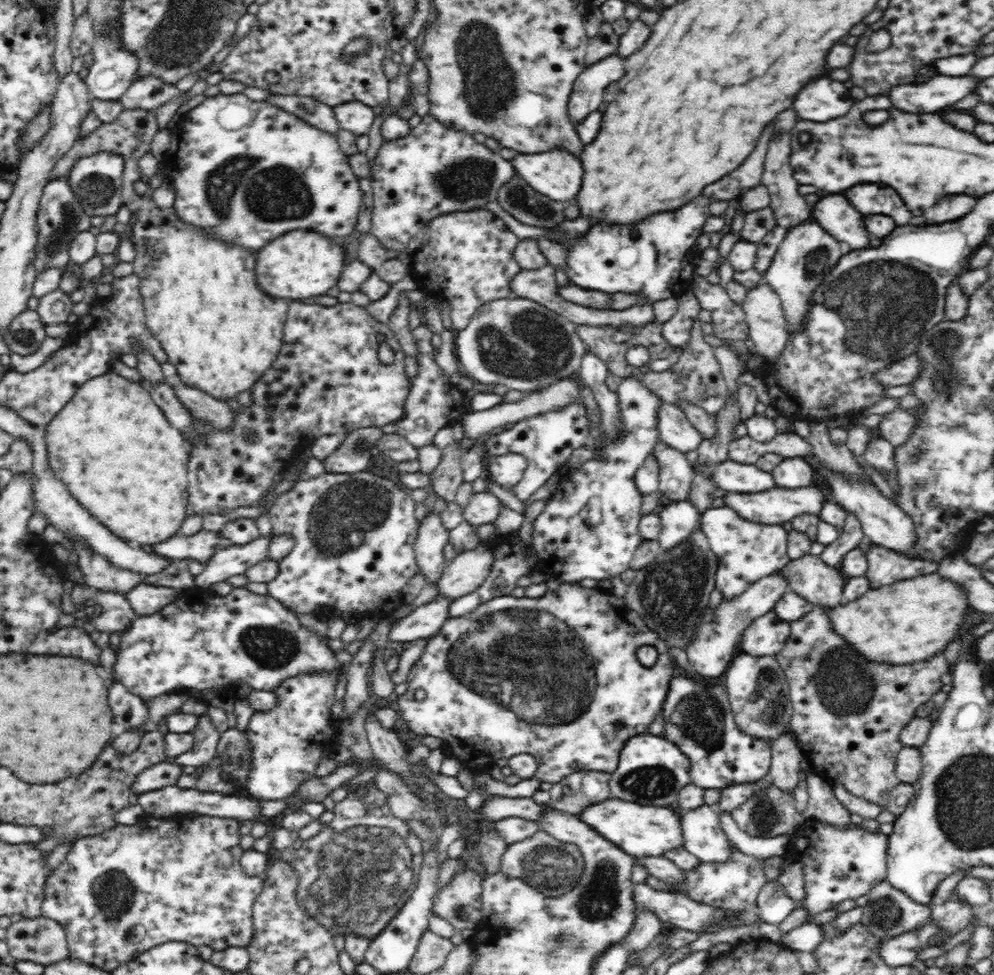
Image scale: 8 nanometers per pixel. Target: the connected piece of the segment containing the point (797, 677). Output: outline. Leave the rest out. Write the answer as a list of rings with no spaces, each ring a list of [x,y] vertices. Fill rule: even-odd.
[[[815,606],[801,620],[789,624],[788,642],[775,654],[786,673],[792,701],[789,732],[795,734],[804,757],[812,764],[814,775],[829,784],[839,782],[850,794],[885,807],[889,803],[890,791],[901,783],[895,771],[898,752],[904,747],[900,732],[916,717],[916,708],[930,701],[942,689],[941,677],[951,670],[948,660],[943,652],[912,664],[868,660],[835,630],[833,620],[822,606]]]

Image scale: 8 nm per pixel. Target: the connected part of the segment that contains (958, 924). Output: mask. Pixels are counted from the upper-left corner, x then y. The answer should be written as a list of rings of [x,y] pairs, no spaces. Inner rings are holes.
[[[949,898],[947,903],[943,905],[932,905],[931,915],[928,920],[933,920],[940,928],[942,928],[942,936],[948,934],[958,934],[962,932],[966,925],[970,922],[972,916],[972,904],[964,903],[964,901]]]

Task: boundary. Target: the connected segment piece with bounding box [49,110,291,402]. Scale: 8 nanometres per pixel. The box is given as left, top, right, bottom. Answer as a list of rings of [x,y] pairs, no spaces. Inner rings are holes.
[[[124,110],[114,122],[102,124],[90,136],[79,139],[74,147],[57,160],[49,180],[68,174],[78,159],[92,156],[96,152],[107,150],[123,156],[125,162],[120,194],[123,206],[132,213],[129,235],[136,250],[132,263],[133,272],[140,277],[147,327],[163,346],[167,361],[176,367],[177,376],[184,386],[187,384],[198,390],[210,392],[211,396],[228,402],[234,400],[236,394],[248,392],[248,388],[252,388],[252,382],[269,368],[269,364],[276,357],[281,348],[284,323],[291,301],[288,298],[266,296],[256,286],[256,254],[246,252],[238,246],[228,246],[224,242],[206,238],[197,226],[180,220],[176,216],[174,206],[160,209],[150,191],[145,192],[144,196],[135,192],[134,182],[144,179],[138,167],[138,160],[150,152],[151,143],[158,131],[155,111]]]

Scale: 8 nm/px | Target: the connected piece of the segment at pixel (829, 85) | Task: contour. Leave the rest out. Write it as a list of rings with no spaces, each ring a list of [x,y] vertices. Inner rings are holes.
[[[820,78],[798,92],[794,100],[794,110],[802,120],[820,122],[820,120],[832,120],[832,116],[844,116],[844,112],[848,112],[852,104],[854,100],[844,84]]]

